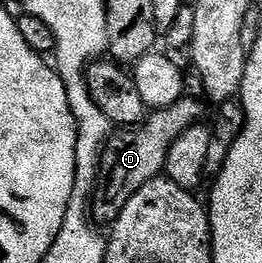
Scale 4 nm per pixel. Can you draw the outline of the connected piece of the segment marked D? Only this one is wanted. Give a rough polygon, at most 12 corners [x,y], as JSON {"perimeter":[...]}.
{"perimeter":[[182,96],[105,143],[96,201],[119,211],[162,177],[206,103]]}

